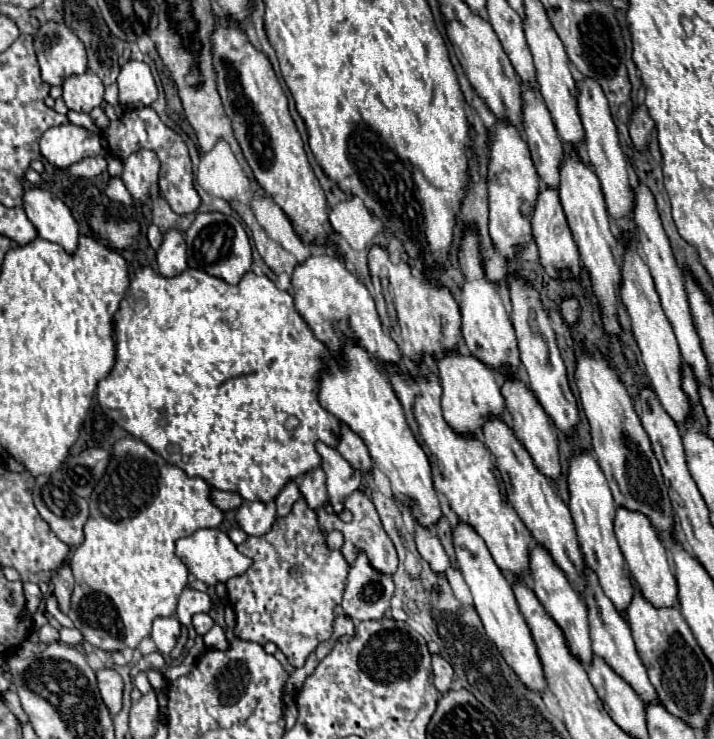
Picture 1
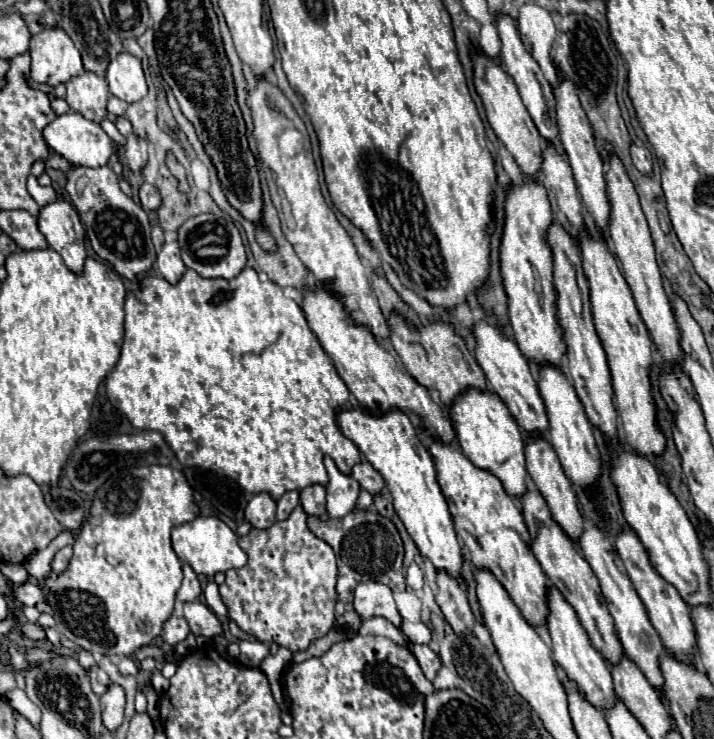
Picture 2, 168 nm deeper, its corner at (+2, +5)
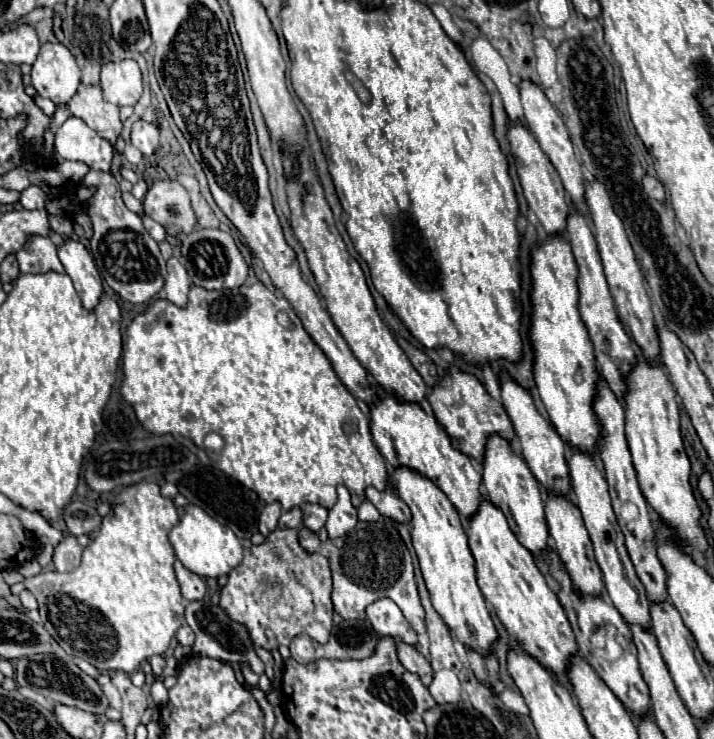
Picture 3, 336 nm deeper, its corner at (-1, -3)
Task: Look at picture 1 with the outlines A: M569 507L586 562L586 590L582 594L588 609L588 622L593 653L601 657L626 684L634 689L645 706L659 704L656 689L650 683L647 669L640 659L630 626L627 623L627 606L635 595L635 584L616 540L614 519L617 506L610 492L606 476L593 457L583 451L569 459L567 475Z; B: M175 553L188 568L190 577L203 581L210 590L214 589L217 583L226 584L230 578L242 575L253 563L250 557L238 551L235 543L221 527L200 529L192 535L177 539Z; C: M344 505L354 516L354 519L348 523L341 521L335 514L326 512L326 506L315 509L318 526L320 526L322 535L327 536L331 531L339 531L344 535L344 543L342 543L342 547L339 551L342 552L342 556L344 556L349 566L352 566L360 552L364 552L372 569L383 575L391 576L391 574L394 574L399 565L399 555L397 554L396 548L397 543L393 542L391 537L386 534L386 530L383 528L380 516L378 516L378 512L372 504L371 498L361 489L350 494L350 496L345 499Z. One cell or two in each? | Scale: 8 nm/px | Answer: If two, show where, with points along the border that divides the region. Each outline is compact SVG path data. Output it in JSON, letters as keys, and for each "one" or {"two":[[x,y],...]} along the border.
{"A":{"two":[[587,568],[595,574],[602,592],[626,620]]},"B":"one","C":"one"}

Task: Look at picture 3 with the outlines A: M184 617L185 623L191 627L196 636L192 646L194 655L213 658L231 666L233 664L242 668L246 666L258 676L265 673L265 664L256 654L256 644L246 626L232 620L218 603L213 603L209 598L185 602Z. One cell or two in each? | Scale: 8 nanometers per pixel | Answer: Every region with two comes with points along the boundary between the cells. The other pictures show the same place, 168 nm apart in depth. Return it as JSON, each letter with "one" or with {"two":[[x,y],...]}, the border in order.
{"A":"one"}

